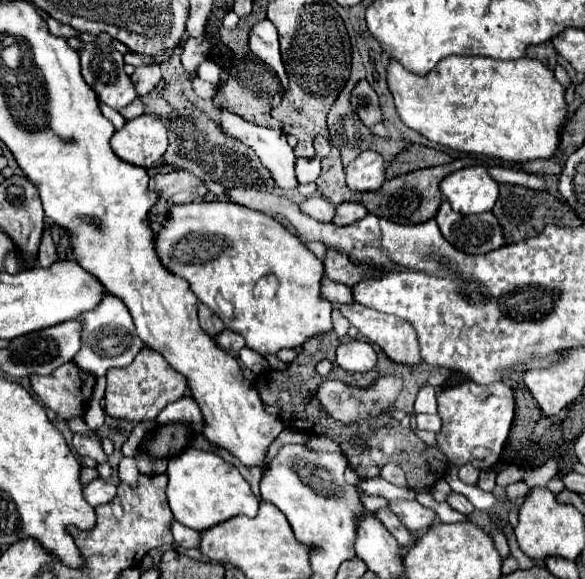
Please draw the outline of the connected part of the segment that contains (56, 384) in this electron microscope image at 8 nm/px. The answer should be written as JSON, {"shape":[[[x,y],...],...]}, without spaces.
{"shape":[[[65,363],[51,375],[31,375],[31,389],[45,407],[59,417],[81,417],[87,401],[93,395],[95,377],[87,375],[73,363]]]}

